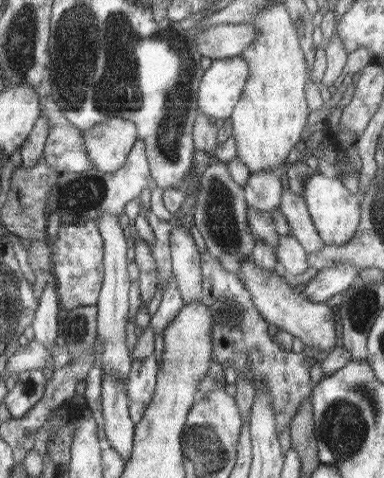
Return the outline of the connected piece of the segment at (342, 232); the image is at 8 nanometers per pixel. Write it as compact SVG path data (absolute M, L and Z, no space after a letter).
M309 172L307 180L305 180L303 196L307 198L315 224L327 244L335 246L335 244L347 244L353 240L353 236L357 234L359 224L361 224L361 204L357 202L357 196L337 176L327 178L319 172L317 174Z

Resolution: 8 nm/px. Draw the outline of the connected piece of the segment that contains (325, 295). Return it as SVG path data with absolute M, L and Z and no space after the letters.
M341 262L337 266L329 266L321 272L317 272L317 276L311 280L311 284L307 284L305 294L307 298L315 300L315 302L325 302L337 294L343 294L345 290L349 290L355 282L355 278L359 276L361 270L357 270L355 264L351 262Z

